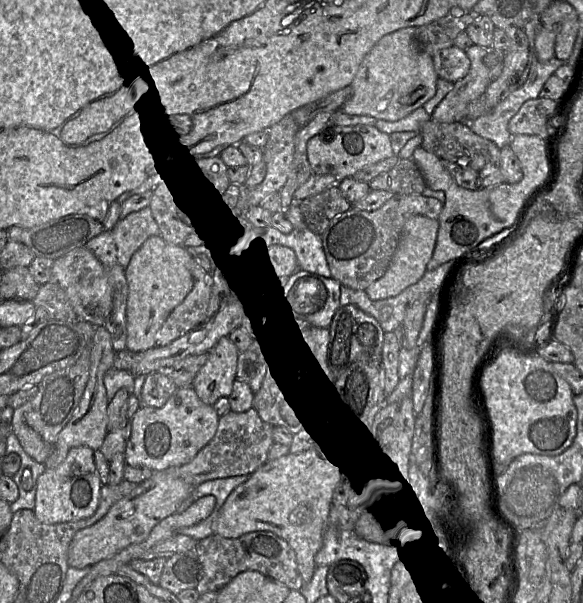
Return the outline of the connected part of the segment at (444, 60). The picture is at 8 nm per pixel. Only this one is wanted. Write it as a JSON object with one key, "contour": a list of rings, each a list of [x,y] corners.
{"contour":[[[456,46],[436,52],[432,59],[438,77],[452,83],[463,79],[470,70],[470,60],[466,51]]]}

